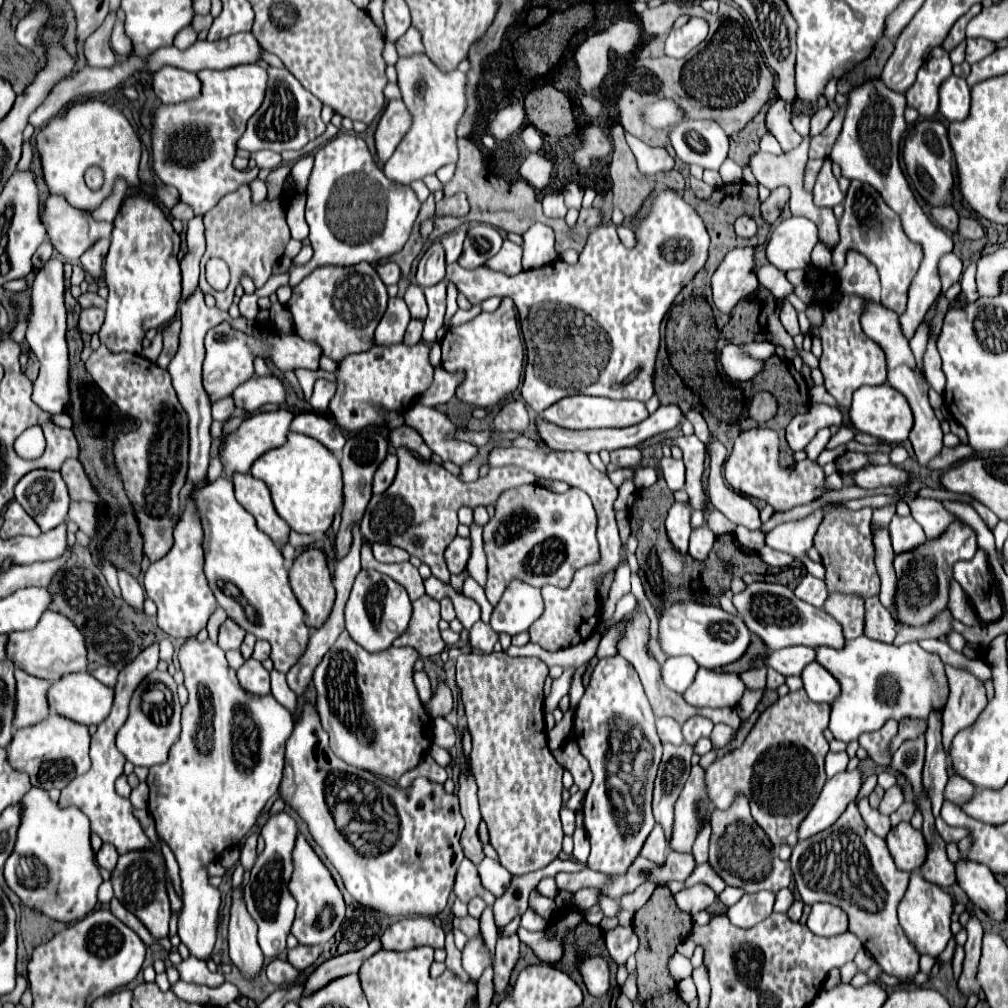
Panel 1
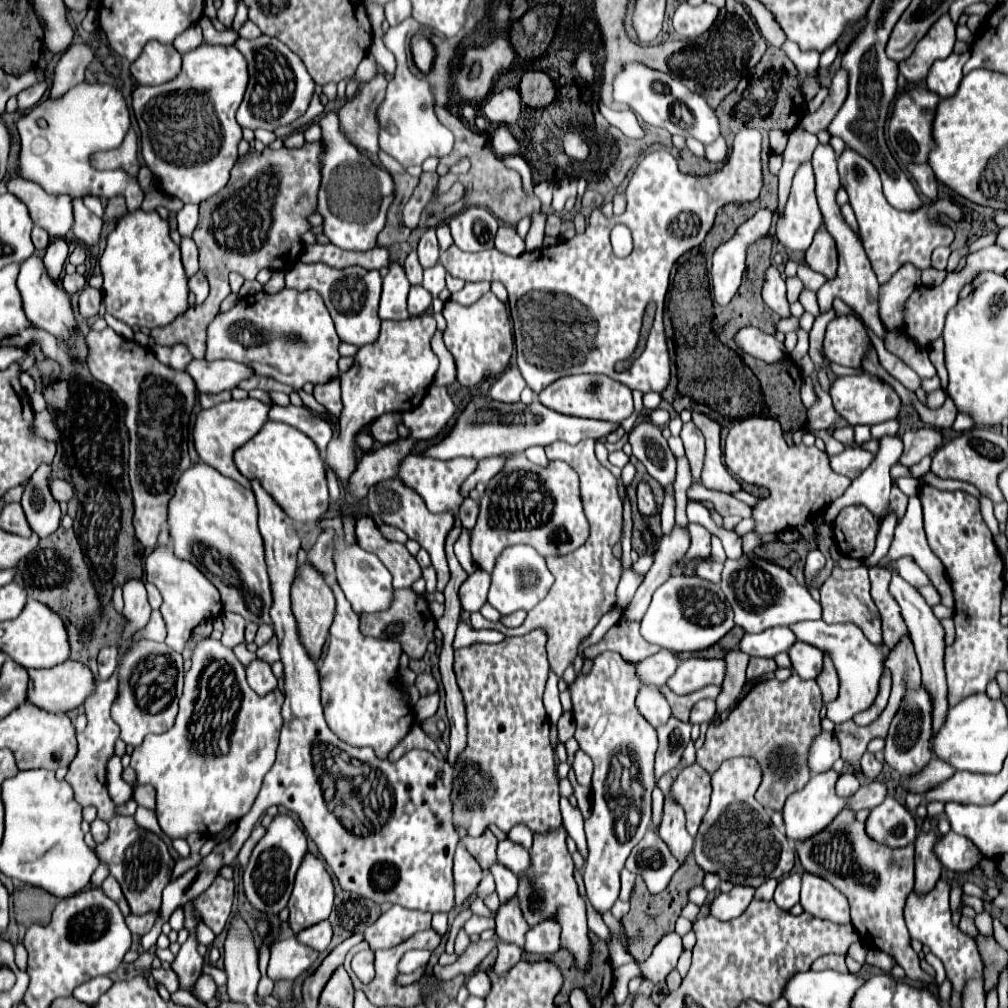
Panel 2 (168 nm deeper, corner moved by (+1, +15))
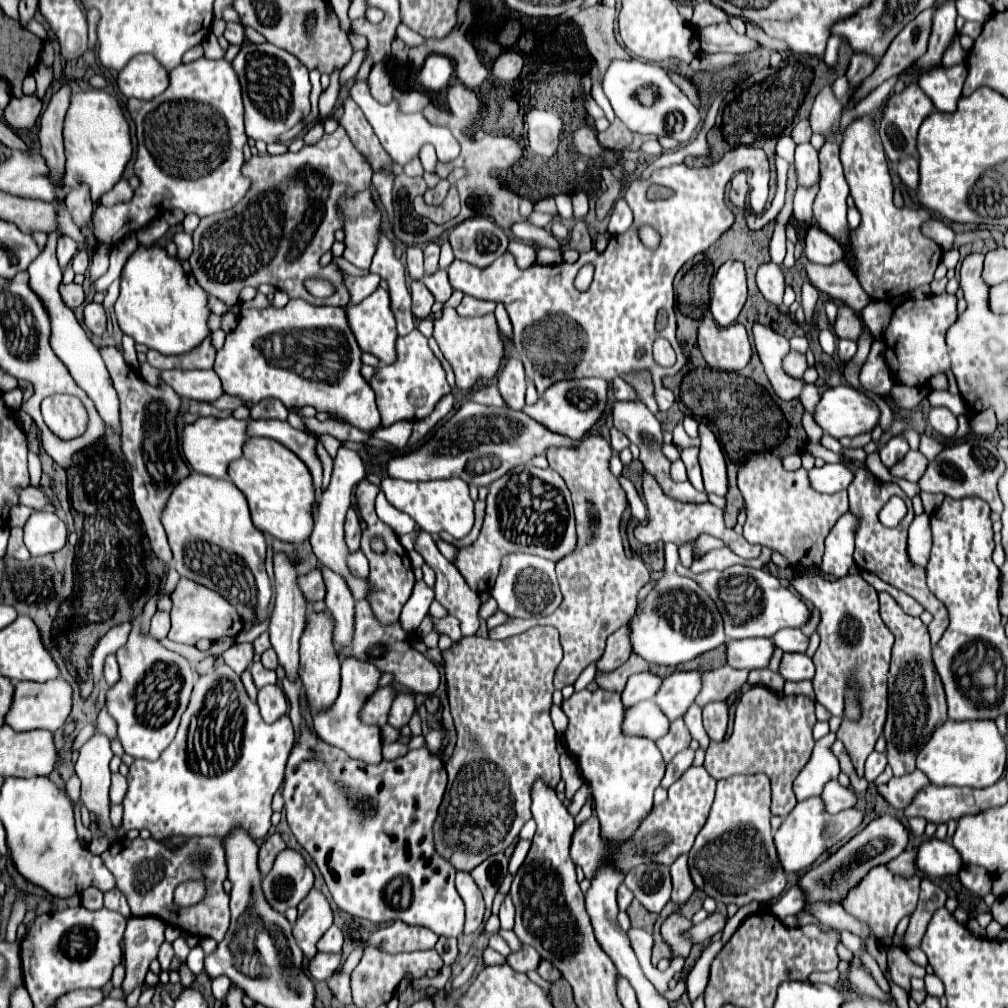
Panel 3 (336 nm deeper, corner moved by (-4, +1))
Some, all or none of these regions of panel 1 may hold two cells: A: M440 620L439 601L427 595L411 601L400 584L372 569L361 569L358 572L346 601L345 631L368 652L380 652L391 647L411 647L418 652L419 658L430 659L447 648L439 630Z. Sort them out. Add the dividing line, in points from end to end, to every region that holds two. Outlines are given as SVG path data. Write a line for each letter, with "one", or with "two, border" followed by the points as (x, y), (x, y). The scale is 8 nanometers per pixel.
A: two, border (412, 601), (407, 626), (392, 642), (393, 646)

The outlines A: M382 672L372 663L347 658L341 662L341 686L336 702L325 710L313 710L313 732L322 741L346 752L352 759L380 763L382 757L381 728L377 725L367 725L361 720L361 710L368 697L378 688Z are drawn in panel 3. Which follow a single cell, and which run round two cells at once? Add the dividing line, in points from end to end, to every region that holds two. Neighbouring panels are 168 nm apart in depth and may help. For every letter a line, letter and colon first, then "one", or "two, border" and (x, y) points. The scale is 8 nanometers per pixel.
A: one

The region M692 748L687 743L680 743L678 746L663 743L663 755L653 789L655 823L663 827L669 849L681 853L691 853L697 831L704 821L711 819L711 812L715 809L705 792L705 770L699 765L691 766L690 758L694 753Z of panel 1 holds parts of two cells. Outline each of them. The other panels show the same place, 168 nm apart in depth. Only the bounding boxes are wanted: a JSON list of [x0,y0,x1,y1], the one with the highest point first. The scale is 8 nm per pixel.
[[652,743,694,840],[668,765,715,853]]

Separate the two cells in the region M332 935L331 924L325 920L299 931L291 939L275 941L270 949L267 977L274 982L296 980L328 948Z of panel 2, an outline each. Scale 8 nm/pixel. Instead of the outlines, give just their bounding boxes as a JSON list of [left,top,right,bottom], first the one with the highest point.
[[294,920,332,954],[266,936,320,982]]

